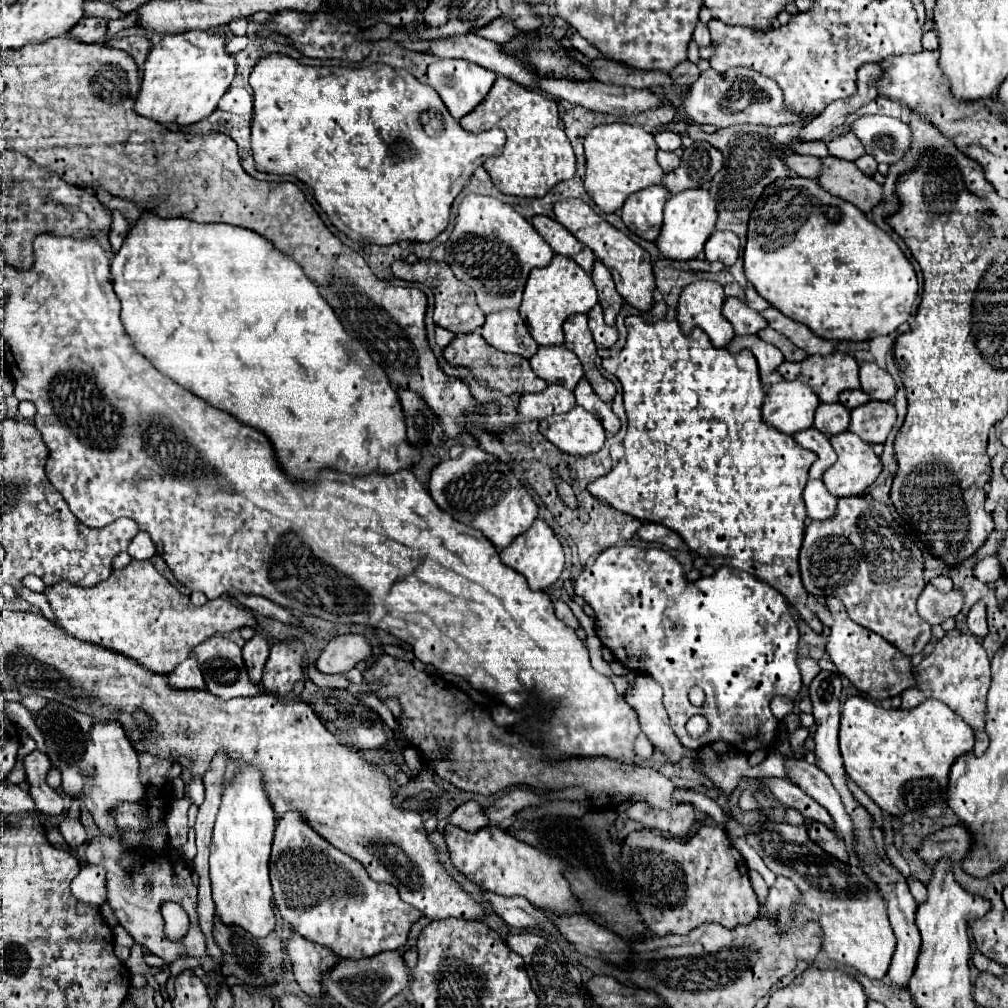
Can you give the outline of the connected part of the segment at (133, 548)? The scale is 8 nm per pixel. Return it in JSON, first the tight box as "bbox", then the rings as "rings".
{"bbox":[128,532,156,560],"rings":[[[138,532],[128,546],[128,554],[136,560],[150,560],[156,554],[156,546],[146,532]]]}

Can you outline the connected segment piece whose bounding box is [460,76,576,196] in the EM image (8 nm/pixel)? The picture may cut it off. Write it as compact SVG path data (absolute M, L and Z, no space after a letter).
M498 76L494 90L486 96L486 102L460 118L460 126L468 132L482 132L500 128L506 132L506 148L500 156L492 156L484 162L484 170L490 174L494 186L502 194L514 196L544 196L554 184L570 180L576 172L576 156L564 130L558 126L558 106L544 94L516 84L510 78Z

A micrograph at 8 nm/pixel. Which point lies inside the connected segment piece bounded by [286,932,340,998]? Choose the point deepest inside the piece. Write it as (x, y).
(309, 960)

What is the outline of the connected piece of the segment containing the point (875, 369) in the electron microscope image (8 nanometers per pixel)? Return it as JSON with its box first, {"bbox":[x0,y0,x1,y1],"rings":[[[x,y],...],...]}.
{"bbox":[860,362,896,402],"rings":[[[864,362],[860,366],[860,382],[862,382],[862,390],[872,400],[884,400],[884,402],[888,402],[896,394],[896,382],[890,376],[890,372],[880,368],[874,362]]]}

